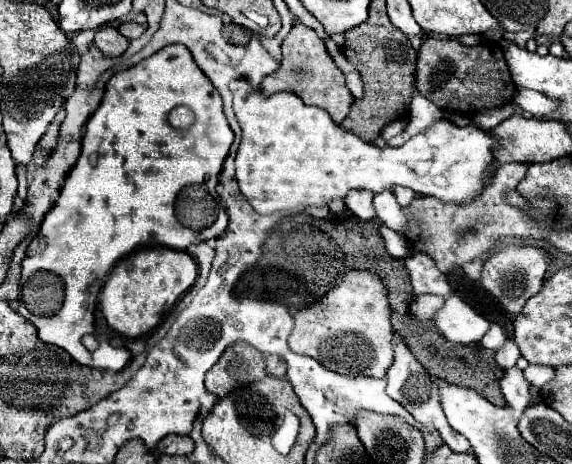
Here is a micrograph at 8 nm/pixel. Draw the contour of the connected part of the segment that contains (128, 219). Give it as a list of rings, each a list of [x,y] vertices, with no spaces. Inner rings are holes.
[[[175,43],[163,47],[159,53],[109,79],[101,105],[85,125],[81,155],[69,171],[57,203],[41,223],[39,237],[47,237],[47,247],[37,255],[27,251],[21,263],[21,301],[25,309],[19,313],[37,327],[41,341],[65,349],[77,363],[87,367],[121,371],[131,361],[133,355],[125,347],[105,343],[105,347],[89,351],[81,343],[81,337],[89,333],[89,319],[97,307],[103,281],[111,267],[135,247],[157,243],[185,251],[191,243],[199,241],[193,229],[183,227],[178,221],[174,204],[183,185],[203,183],[215,195],[219,173],[231,143],[233,133],[223,115],[219,91],[215,91],[185,45]],[[181,105],[191,109],[195,115],[189,129],[175,129],[169,123],[169,113]]]

